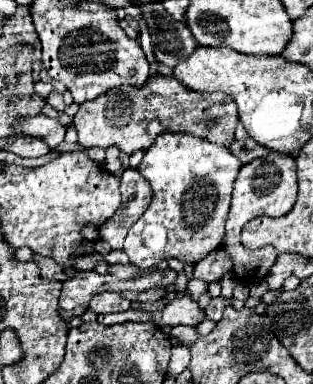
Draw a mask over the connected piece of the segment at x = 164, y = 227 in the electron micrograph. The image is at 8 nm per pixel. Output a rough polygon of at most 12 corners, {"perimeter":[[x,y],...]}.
{"perimeter":[[159,135],[135,169],[153,201],[125,237],[139,269],[225,237],[241,161]]}

